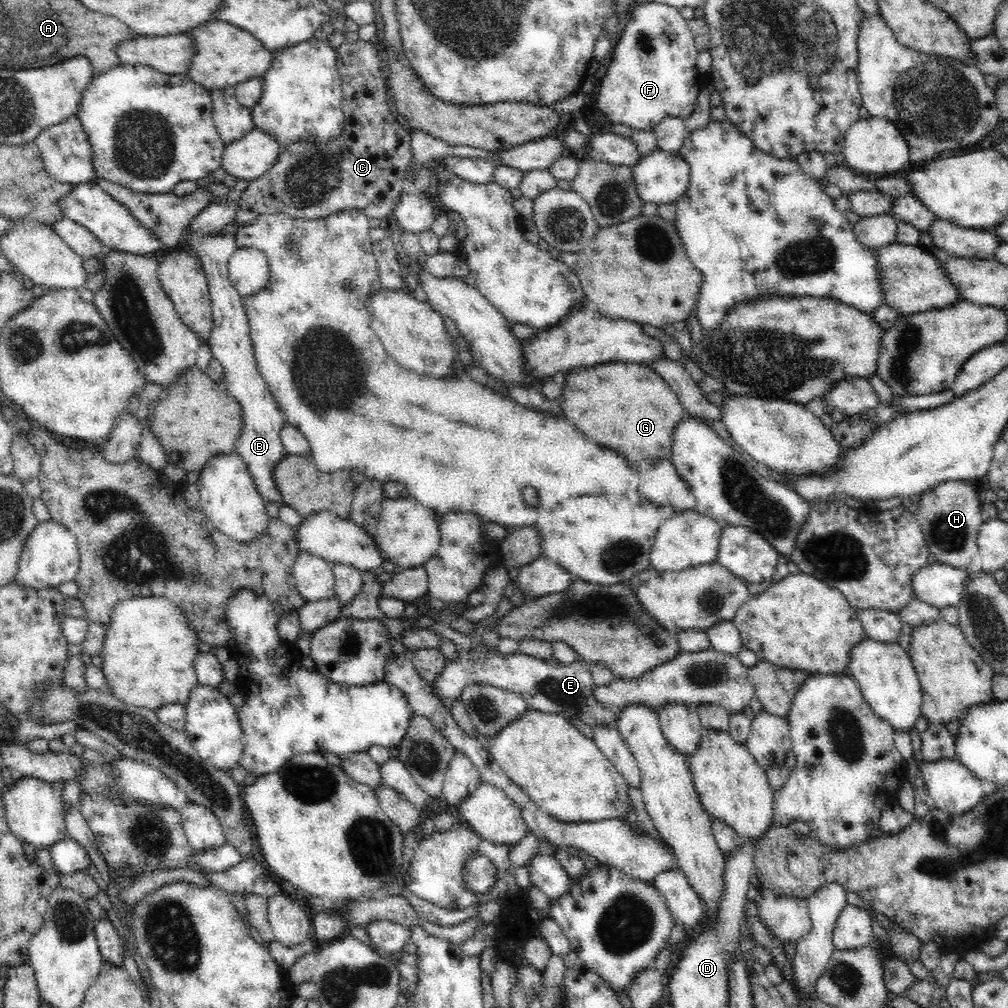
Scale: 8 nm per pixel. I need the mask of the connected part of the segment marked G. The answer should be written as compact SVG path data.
M611 362L606 365L578 367L565 376L561 388L563 416L572 421L578 430L590 440L608 446L612 450L622 448L629 466L640 466L640 462L658 462L660 458L672 458L672 441L676 426L688 416L678 395L651 366L630 362Z

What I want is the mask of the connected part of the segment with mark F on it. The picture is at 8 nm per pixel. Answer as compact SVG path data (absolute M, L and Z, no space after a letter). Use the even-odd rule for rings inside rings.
M635 2L630 14L623 21L624 31L614 42L610 65L594 96L596 110L606 117L609 124L626 124L633 130L653 131L664 118L687 119L696 110L696 98L705 81L696 69L698 50L694 36L682 17L680 8L660 2Z

